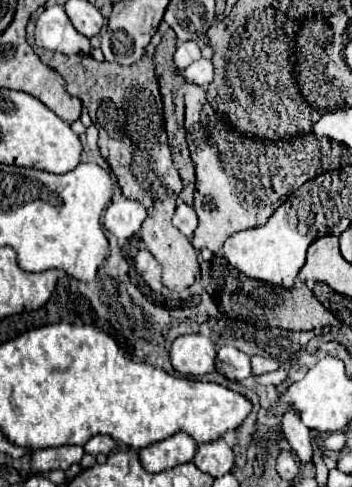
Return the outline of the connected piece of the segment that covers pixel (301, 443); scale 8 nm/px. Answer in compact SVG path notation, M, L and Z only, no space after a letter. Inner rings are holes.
M285 413L281 417L281 423L283 423L283 431L285 431L285 437L291 445L291 451L297 455L297 459L301 463L313 463L313 447L311 447L311 441L307 441L309 437L309 429L301 423L299 415L293 415L293 413Z

